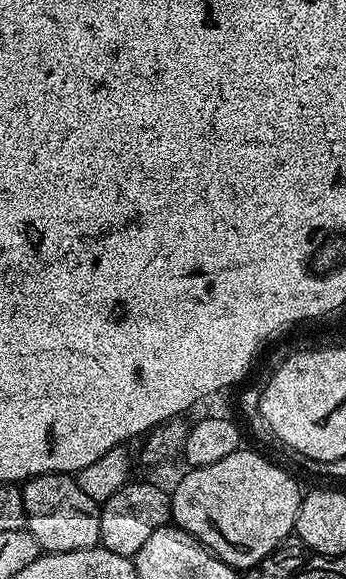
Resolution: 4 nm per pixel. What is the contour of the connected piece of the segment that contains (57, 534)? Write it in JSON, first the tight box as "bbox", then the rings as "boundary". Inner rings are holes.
{"bbox":[21,472,101,553],"boundary":[[[60,472],[40,474],[25,481],[21,489],[26,528],[32,538],[36,538],[43,553],[70,553],[72,550],[93,548],[100,542],[101,507],[83,492],[73,475]]]}

